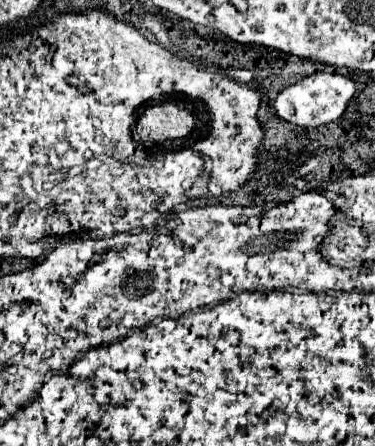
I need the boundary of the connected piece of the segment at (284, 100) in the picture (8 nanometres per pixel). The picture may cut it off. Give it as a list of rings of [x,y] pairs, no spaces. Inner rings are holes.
[[[312,74],[300,80],[298,84],[282,90],[276,98],[274,108],[280,114],[280,118],[292,124],[306,126],[306,128],[318,128],[318,126],[338,120],[344,114],[348,102],[352,100],[354,92],[356,92],[356,84],[342,74]]]

